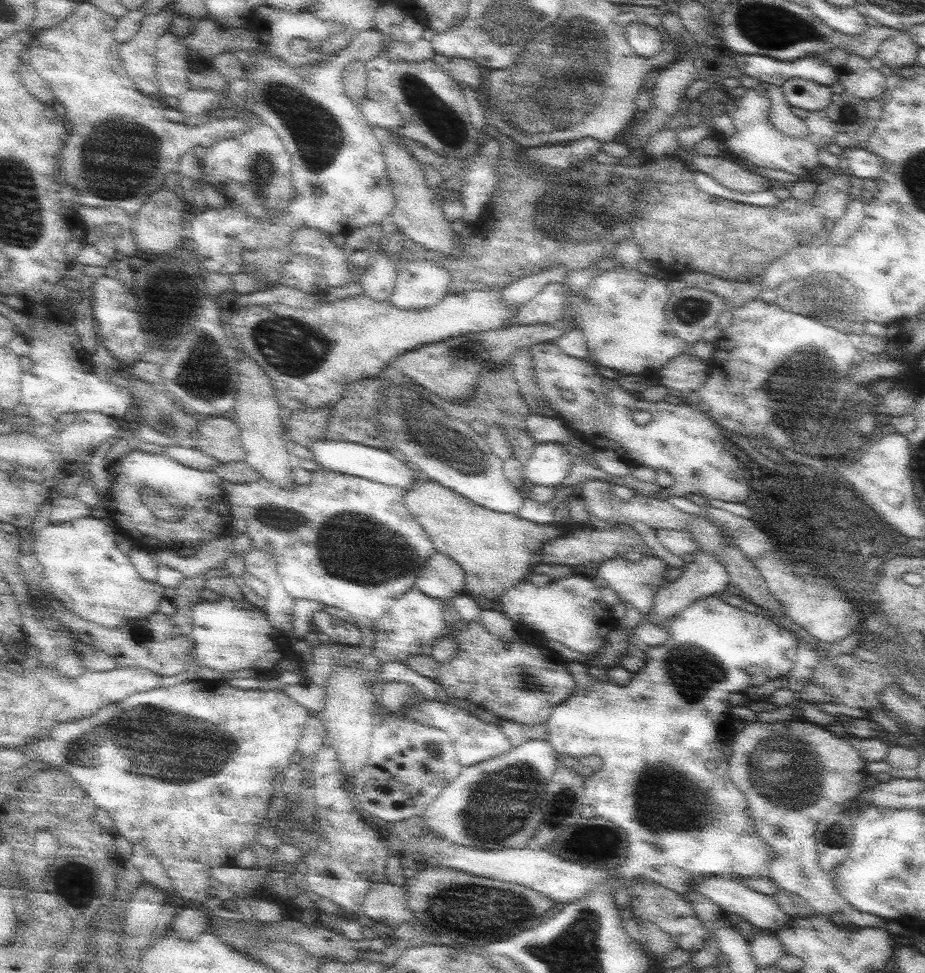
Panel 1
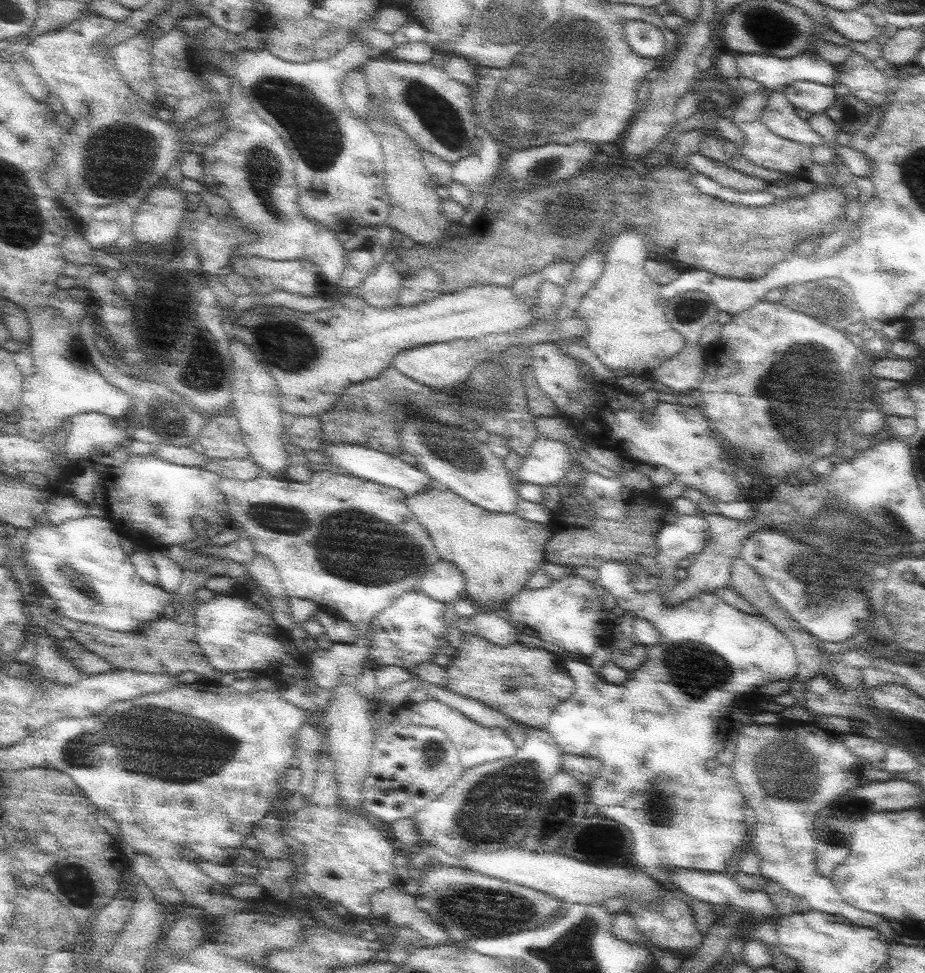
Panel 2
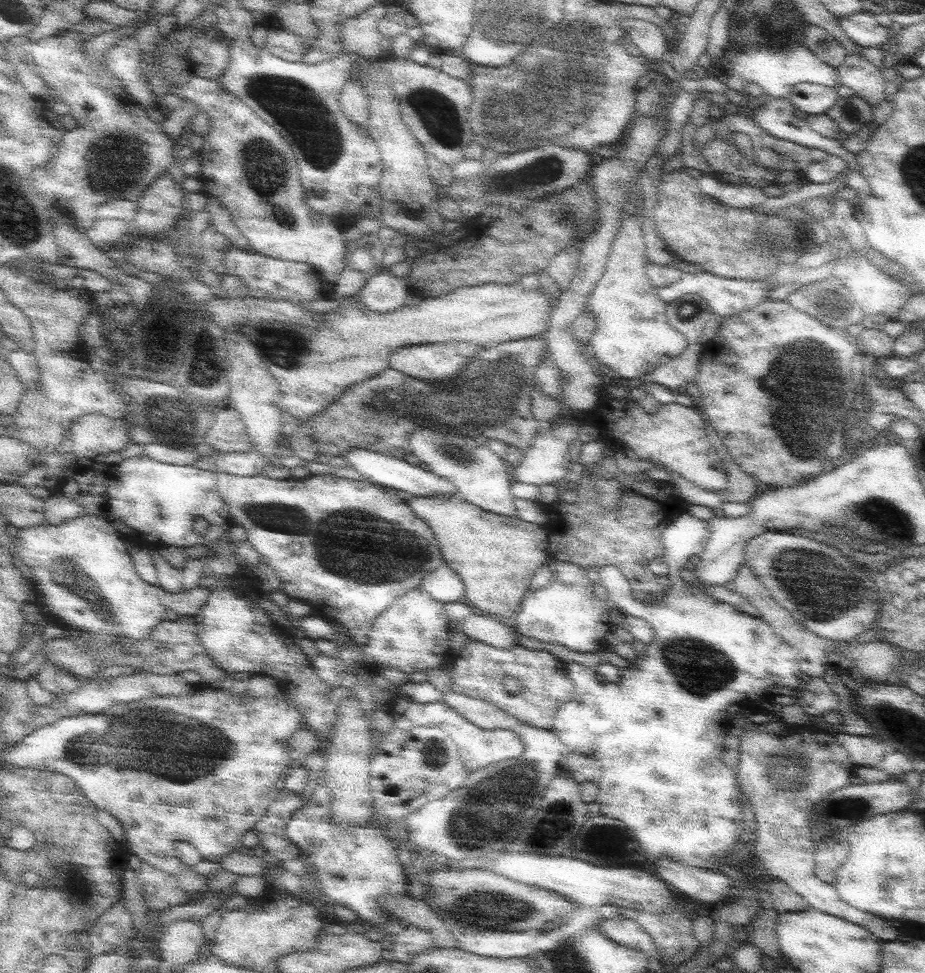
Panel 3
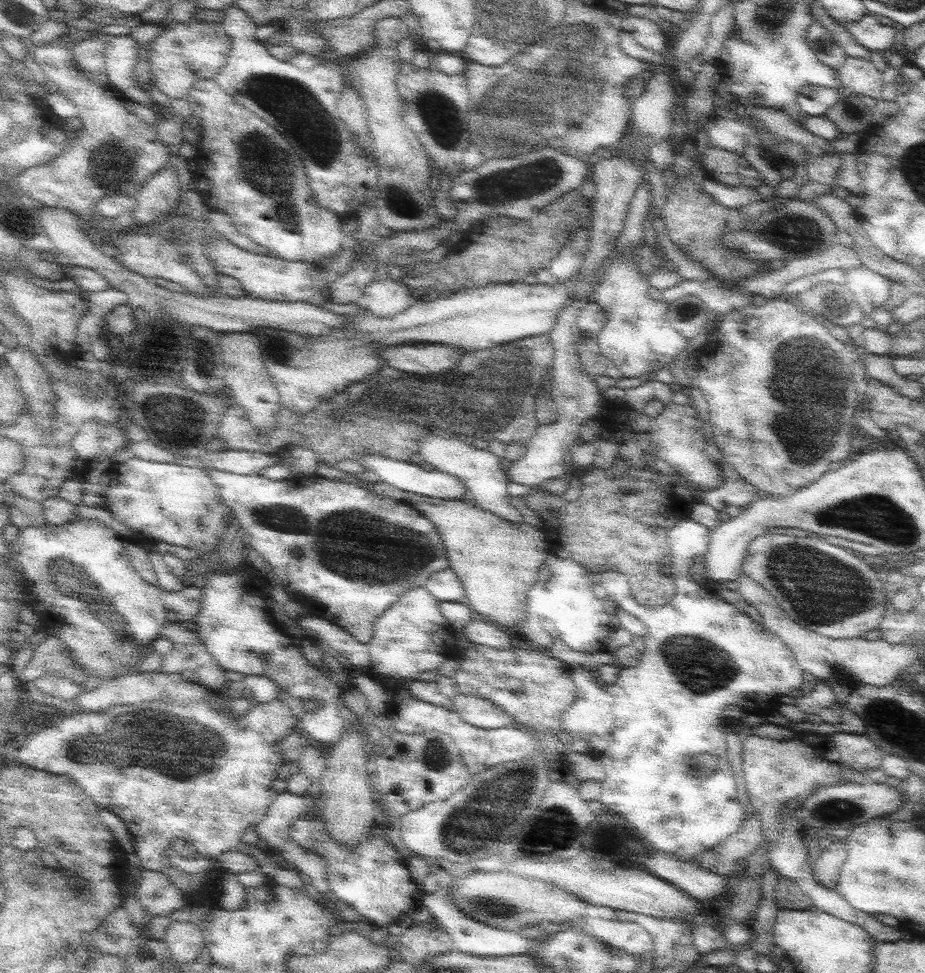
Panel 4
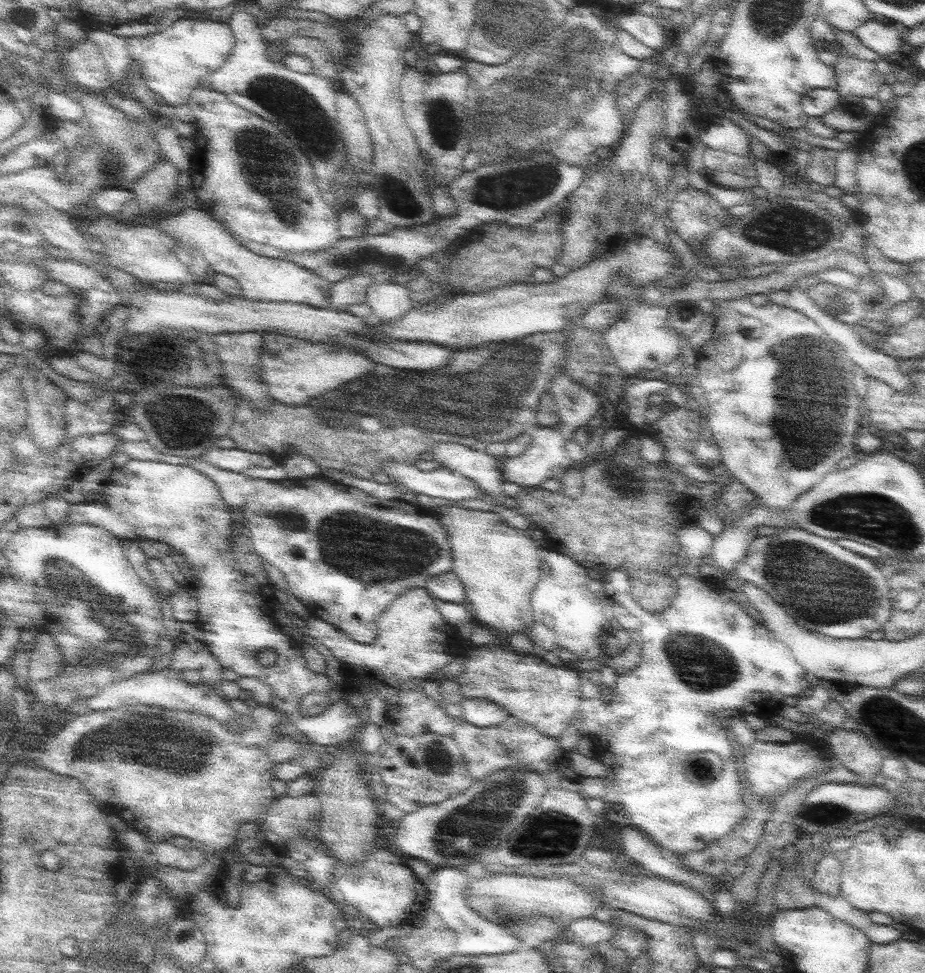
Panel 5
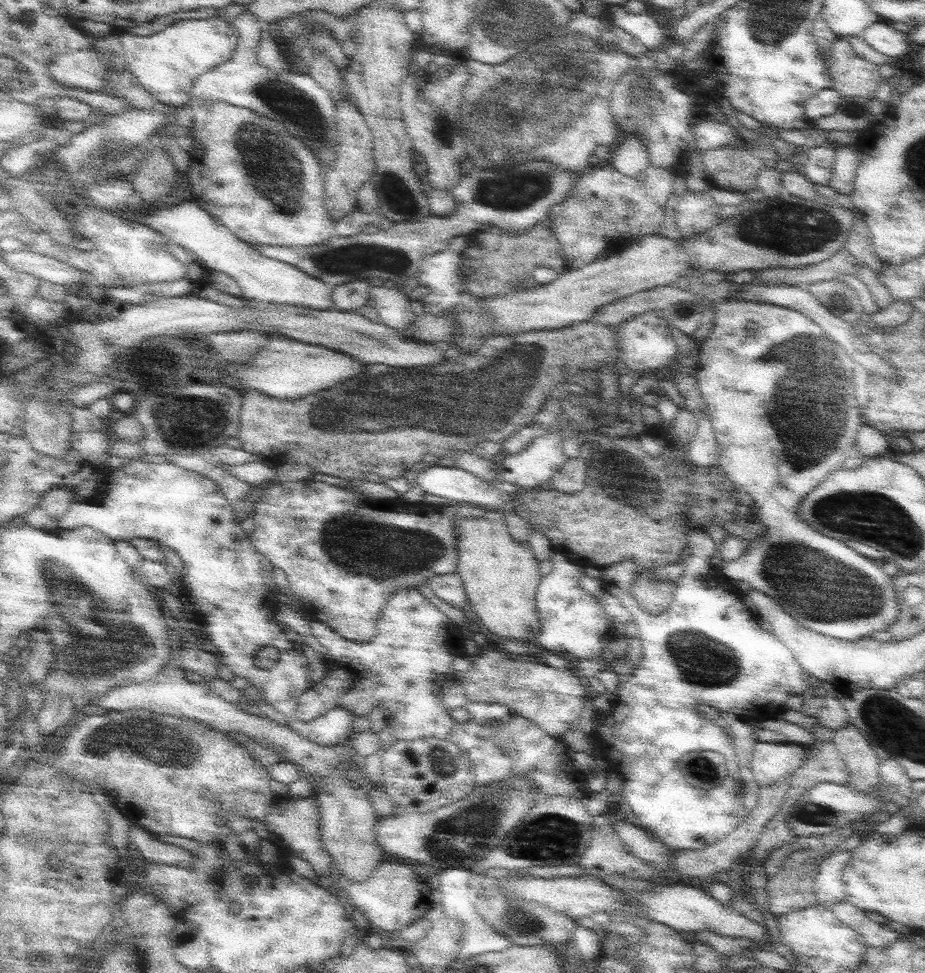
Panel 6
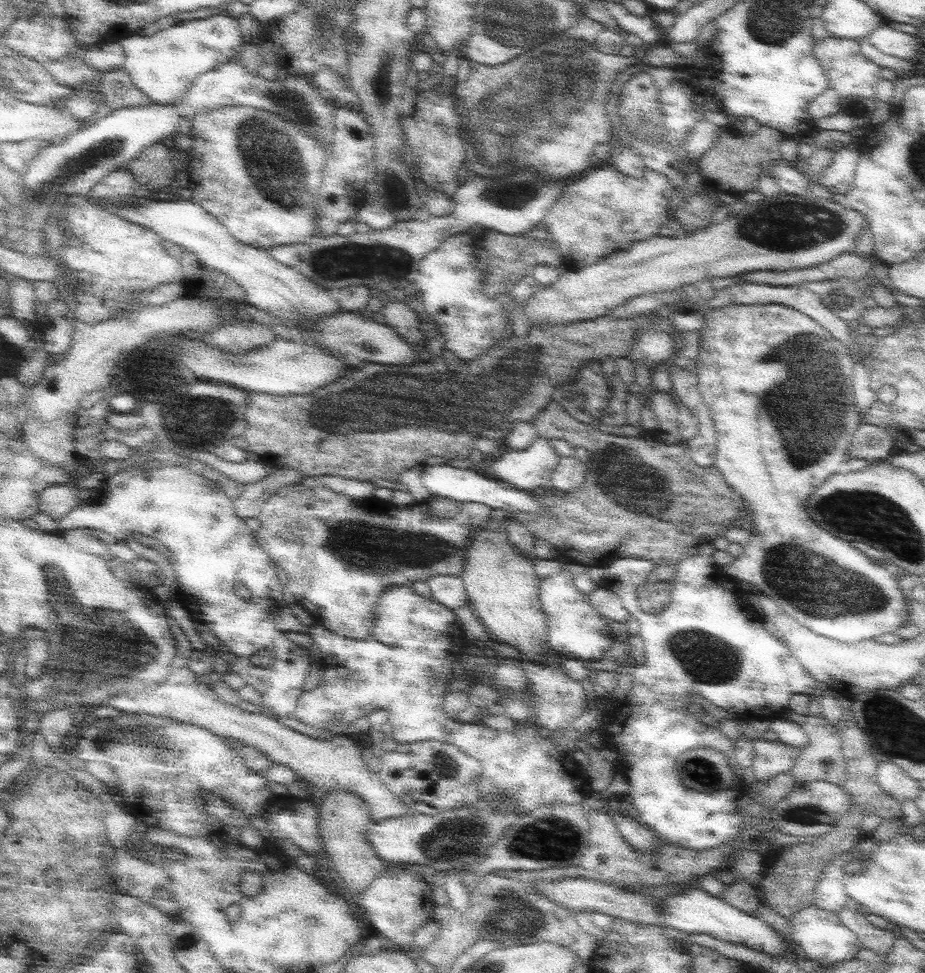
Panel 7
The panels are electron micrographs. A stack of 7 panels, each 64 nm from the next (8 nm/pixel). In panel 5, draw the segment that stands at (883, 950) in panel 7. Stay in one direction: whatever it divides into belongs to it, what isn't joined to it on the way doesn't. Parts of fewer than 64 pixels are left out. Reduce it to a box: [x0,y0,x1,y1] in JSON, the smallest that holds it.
[811,884,899,944]

